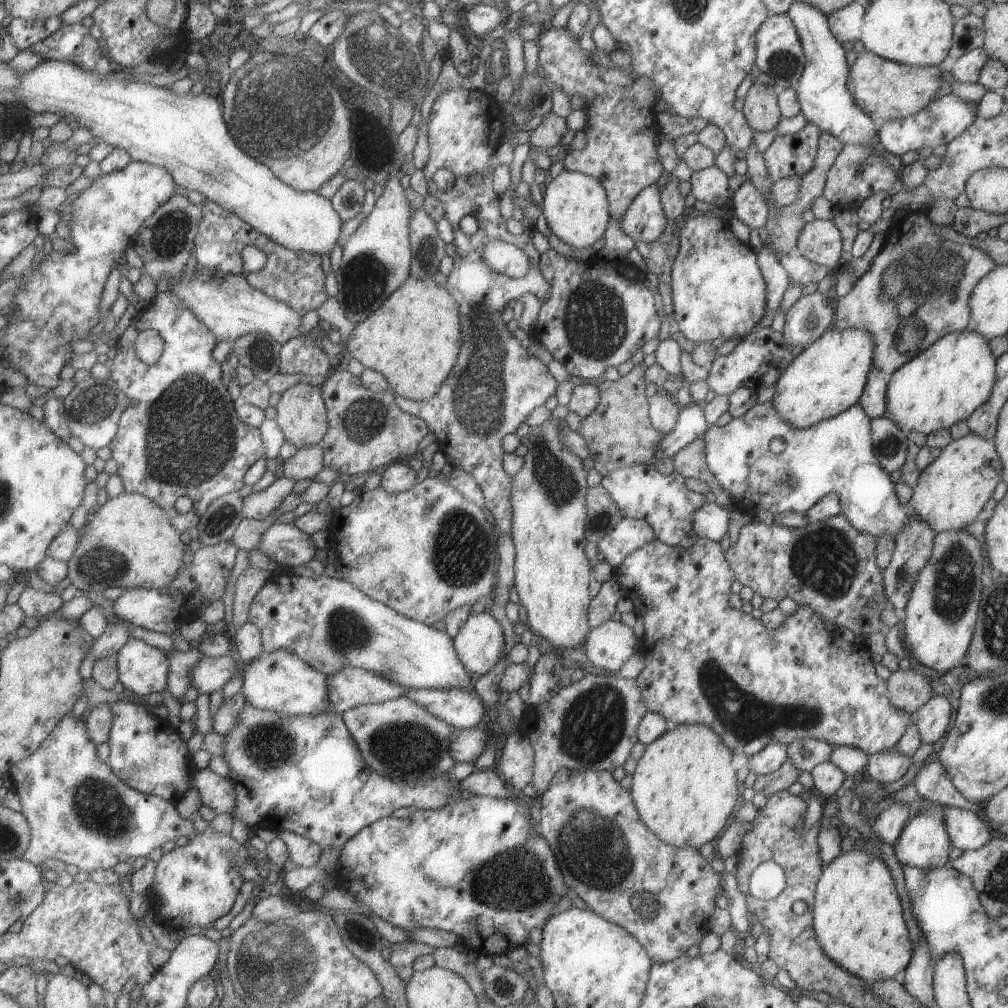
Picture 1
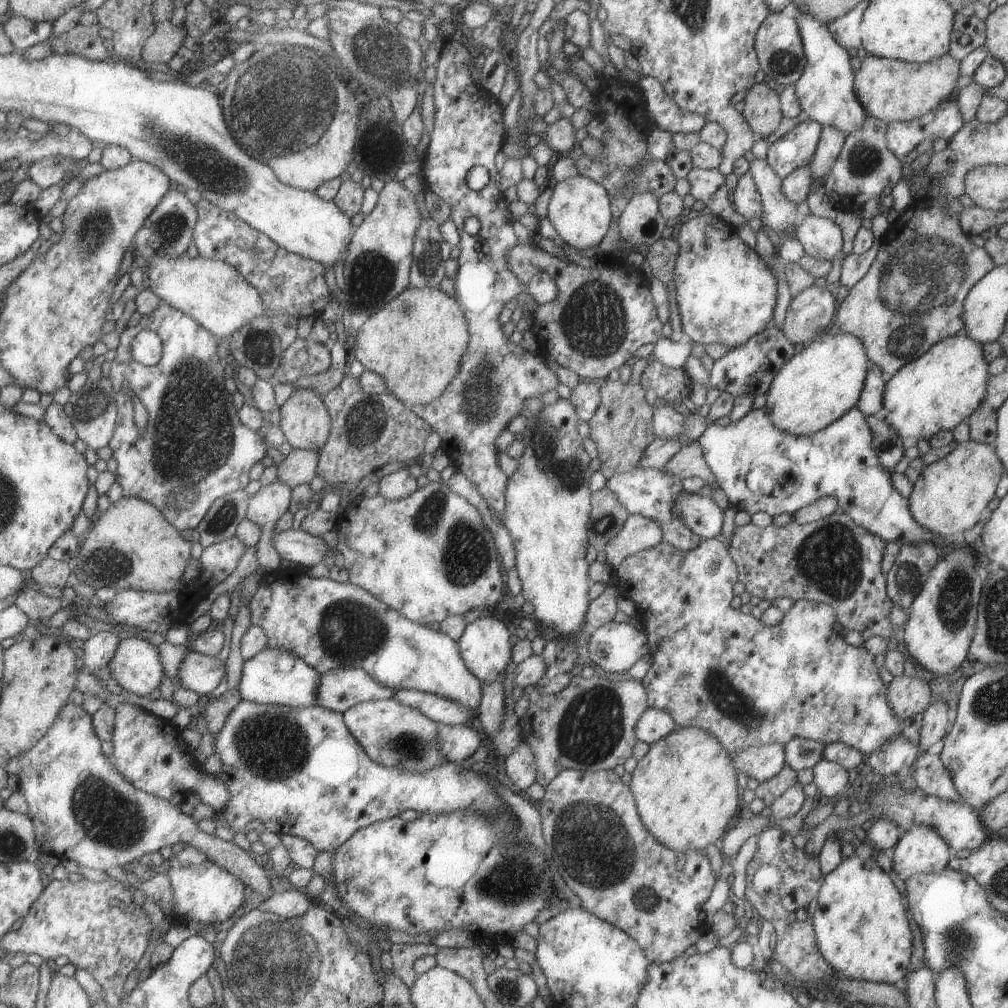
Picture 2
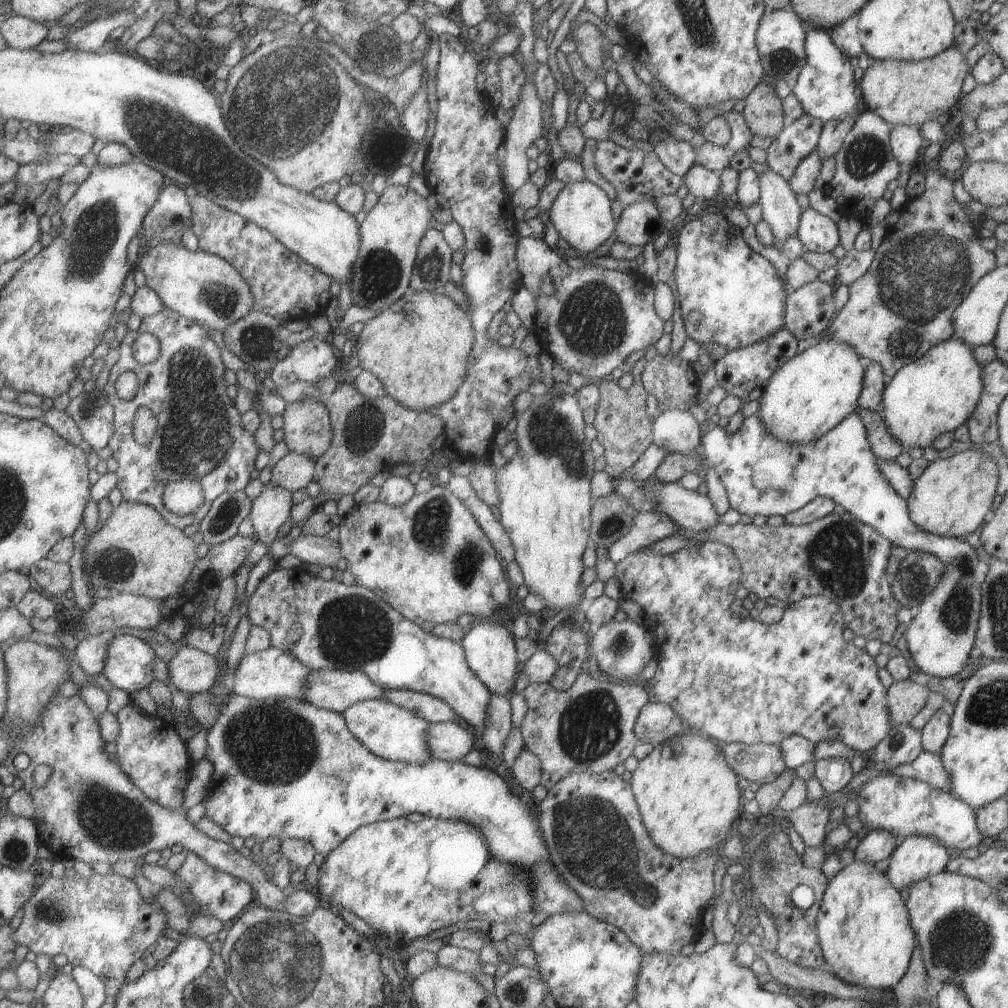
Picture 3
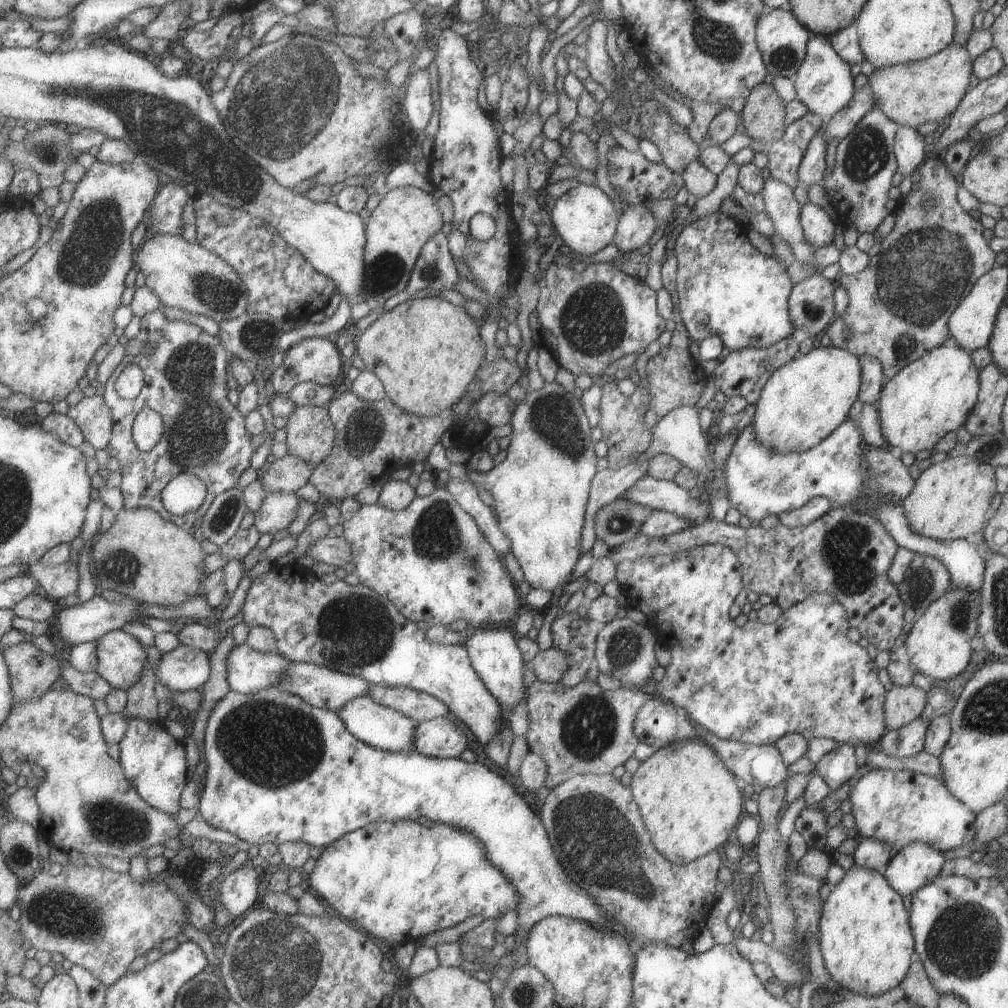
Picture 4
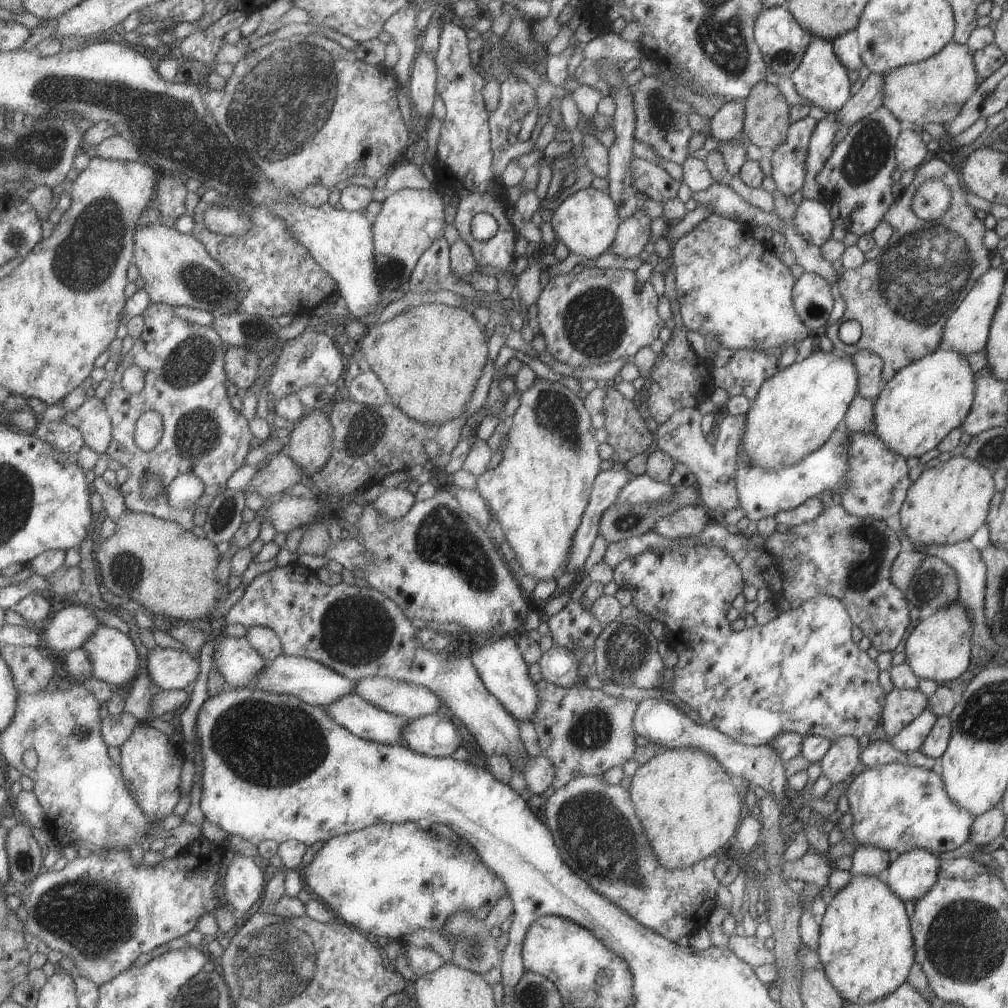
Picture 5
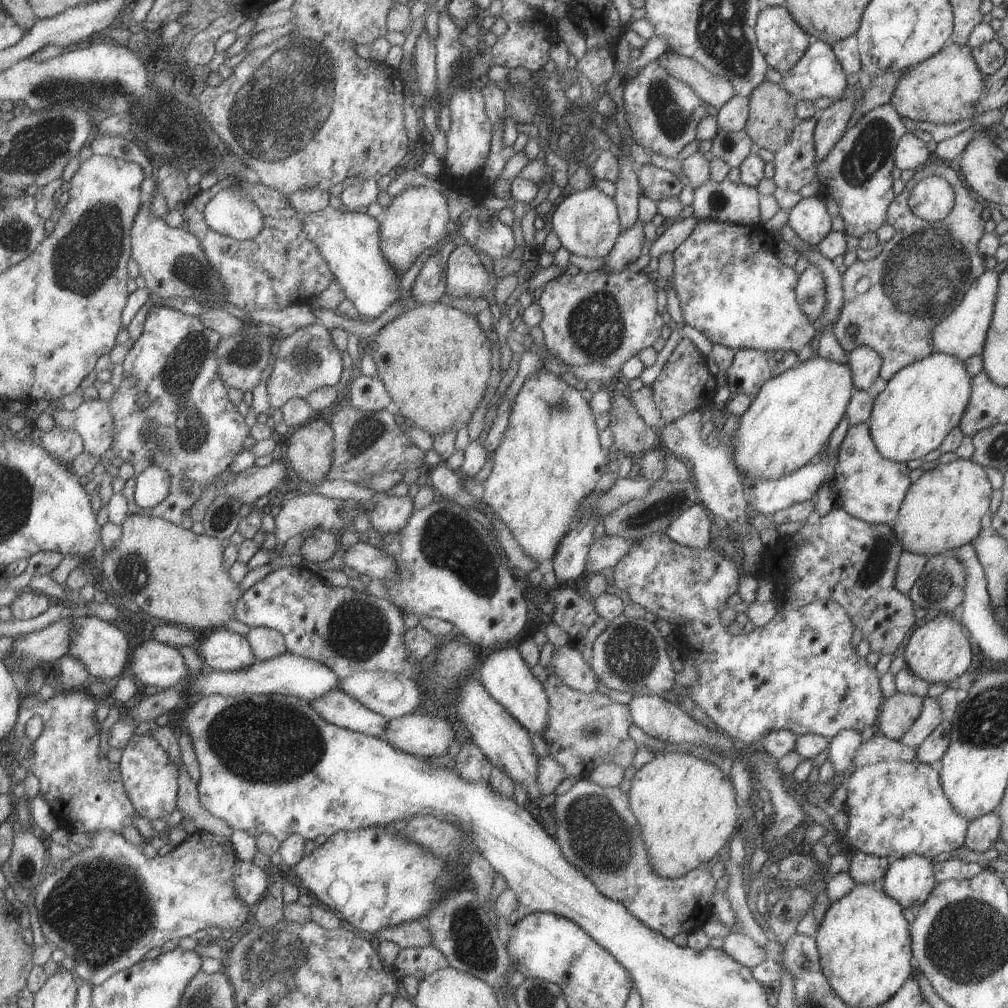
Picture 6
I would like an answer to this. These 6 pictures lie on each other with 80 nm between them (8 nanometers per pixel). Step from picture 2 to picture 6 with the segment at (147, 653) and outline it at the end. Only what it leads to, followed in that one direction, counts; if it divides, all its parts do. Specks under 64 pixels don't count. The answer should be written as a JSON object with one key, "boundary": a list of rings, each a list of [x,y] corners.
{"boundary":[[[86,616],[74,617],[72,622],[74,637],[70,644],[69,654],[81,661],[89,669],[89,672],[97,679],[111,681],[119,678],[132,660],[131,646],[121,628],[117,628],[111,621],[101,620],[100,617]]]}

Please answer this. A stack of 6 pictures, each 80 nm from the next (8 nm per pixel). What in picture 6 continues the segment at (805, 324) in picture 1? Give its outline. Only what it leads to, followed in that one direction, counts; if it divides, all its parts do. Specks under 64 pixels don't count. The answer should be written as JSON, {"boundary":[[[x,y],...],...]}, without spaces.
{"boundary":[[[807,265],[799,274],[795,285],[797,302],[806,317],[810,318],[814,328],[816,318],[822,313],[824,305],[824,278],[815,265]]]}

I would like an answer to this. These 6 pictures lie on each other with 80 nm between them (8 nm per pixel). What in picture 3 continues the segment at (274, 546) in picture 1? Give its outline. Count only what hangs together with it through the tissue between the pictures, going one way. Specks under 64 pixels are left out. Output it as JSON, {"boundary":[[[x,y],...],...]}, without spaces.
{"boundary":[[[300,534],[288,550],[298,557],[304,566],[318,564],[321,567],[338,568],[344,558],[340,540],[331,540],[328,535]]]}

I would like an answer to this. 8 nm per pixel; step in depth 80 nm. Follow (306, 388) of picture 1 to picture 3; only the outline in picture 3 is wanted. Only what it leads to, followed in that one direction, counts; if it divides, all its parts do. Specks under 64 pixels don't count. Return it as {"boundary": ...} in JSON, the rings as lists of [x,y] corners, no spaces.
{"boundary":[[[305,398],[288,403],[283,418],[290,451],[316,460],[329,451],[334,432],[332,414],[325,401]]]}

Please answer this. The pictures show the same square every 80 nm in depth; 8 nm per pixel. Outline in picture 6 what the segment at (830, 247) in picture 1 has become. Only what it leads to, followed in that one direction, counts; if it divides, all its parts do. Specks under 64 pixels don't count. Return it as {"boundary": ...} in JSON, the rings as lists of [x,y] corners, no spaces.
{"boundary":[[[820,195],[802,198],[787,211],[787,226],[807,244],[817,246],[831,231],[831,219]]]}

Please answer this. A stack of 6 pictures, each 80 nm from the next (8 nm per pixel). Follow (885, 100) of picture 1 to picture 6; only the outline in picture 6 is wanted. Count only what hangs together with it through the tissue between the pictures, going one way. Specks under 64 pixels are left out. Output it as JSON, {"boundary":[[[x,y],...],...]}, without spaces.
{"boundary":[[[943,45],[934,55],[910,68],[895,85],[890,102],[901,118],[927,121],[936,125],[971,119],[985,86],[985,75],[977,68],[968,45]]]}

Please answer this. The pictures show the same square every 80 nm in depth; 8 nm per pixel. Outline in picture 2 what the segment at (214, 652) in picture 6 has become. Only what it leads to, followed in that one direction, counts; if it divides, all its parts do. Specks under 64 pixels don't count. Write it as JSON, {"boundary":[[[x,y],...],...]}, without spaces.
{"boundary":[[[267,647],[244,663],[239,692],[242,698],[257,704],[282,705],[287,708],[309,708],[319,702],[321,674],[303,658],[284,649]]]}

